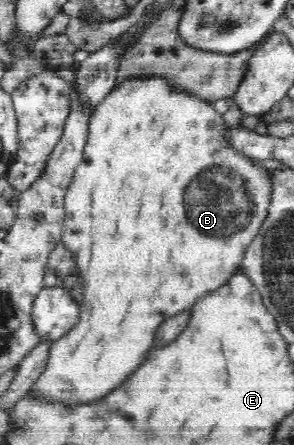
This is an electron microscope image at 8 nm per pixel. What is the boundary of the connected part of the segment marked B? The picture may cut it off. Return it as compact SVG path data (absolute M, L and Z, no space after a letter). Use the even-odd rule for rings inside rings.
M158 78L148 80L130 80L112 90L98 106L97 112L89 119L87 144L82 163L77 167L74 181L70 184L65 197L64 233L60 244L70 250L78 278L82 282L82 301L79 304L78 321L68 333L50 344L46 367L38 381L31 388L28 399L41 405L63 407L67 413L74 413L80 407L102 405L106 397L112 397L114 391L122 389L137 369L145 363L154 348L154 338L158 328L168 319L186 313L192 309L201 297L221 288L240 268L248 246L258 235L270 205L270 184L267 171L258 167L247 157L242 157L232 148L222 144L222 133L227 129L222 116L208 105L192 96L172 92L166 82Z

